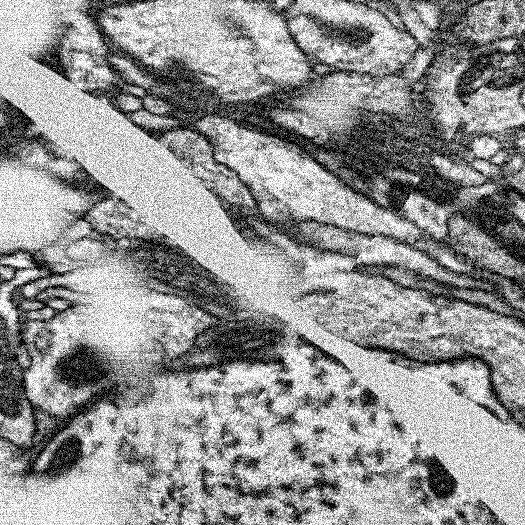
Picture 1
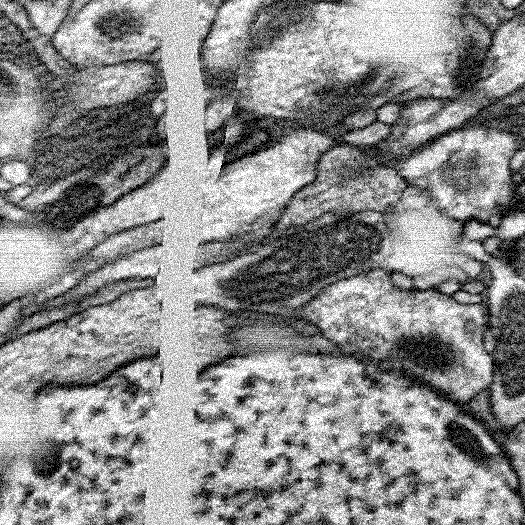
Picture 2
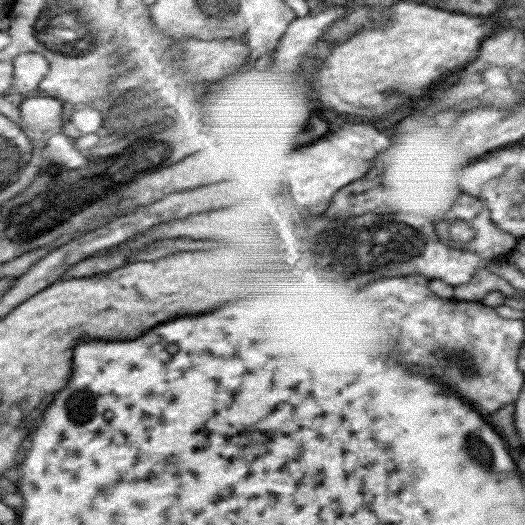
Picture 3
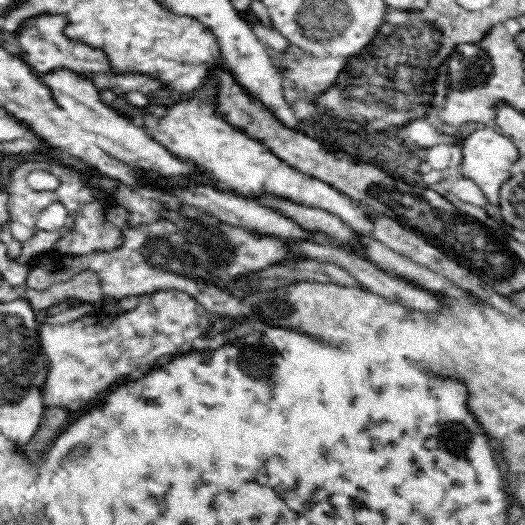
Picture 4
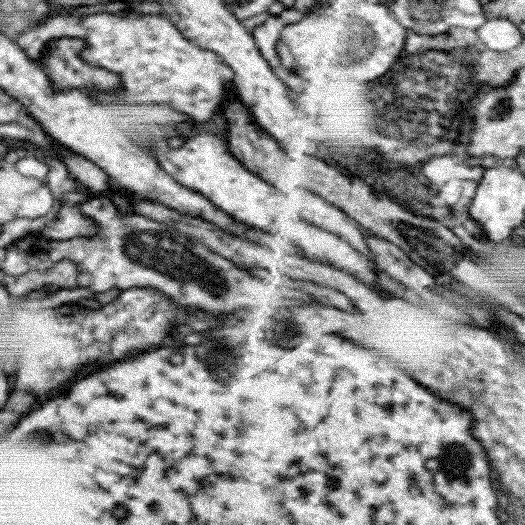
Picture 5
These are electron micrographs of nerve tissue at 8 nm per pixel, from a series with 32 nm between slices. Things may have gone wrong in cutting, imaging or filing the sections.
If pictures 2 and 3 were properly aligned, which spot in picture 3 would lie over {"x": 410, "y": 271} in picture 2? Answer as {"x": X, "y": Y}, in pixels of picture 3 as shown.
{"x": 453, "y": 279}

